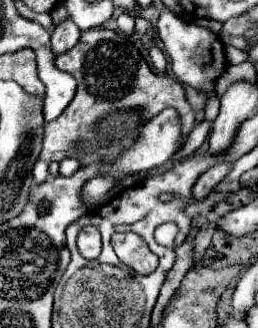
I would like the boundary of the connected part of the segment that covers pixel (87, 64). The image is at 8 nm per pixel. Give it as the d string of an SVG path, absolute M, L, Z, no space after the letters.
M102 27L88 29L86 33L82 33L76 47L56 57L55 65L78 81L78 89L76 97L64 109L64 113L52 123L46 123L40 159L48 163L68 157L76 149L78 141L84 141L86 151L90 151L96 145L96 137L92 133L94 123L104 113L116 111L120 107L142 107L148 119L158 115L166 107L174 107L182 117L184 135L188 135L194 127L194 111L184 97L182 85L176 79L158 79L158 75L150 71L138 49L116 31Z

